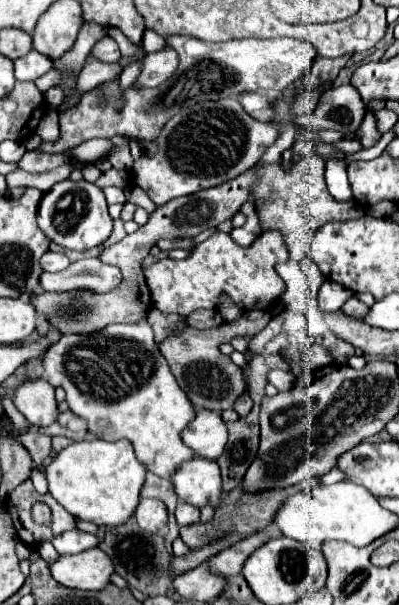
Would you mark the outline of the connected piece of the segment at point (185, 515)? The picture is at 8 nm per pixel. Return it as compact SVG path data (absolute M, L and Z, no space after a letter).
M181 502L175 510L175 516L177 516L177 522L179 526L191 526L191 524L197 524L199 522L199 510L195 506L189 506L185 502Z

